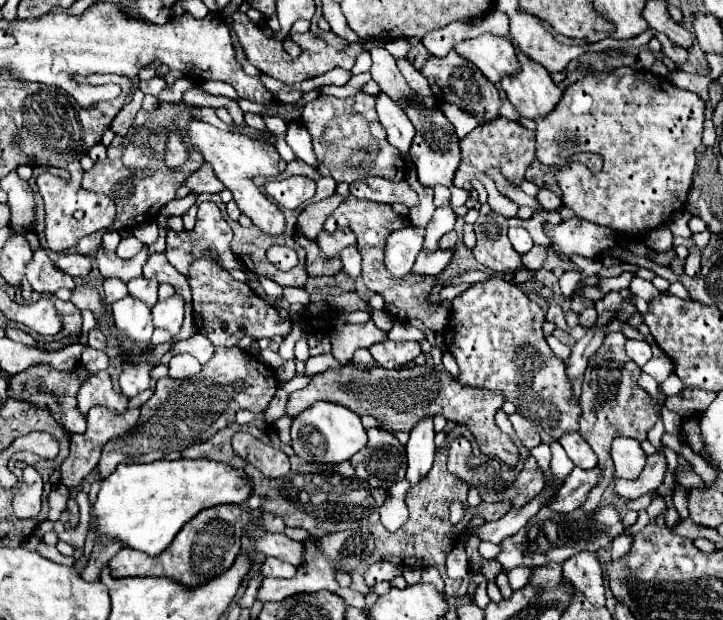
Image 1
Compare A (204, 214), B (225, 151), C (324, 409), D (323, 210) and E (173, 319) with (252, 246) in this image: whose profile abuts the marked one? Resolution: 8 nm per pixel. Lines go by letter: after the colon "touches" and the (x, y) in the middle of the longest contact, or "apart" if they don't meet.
A: touches (230, 247)
B: touches (273, 234)
C: apart
D: touches (296, 220)
E: apart

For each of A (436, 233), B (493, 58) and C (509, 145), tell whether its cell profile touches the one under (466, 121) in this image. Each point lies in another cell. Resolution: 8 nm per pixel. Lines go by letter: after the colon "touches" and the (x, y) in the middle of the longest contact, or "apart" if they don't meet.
A: apart
B: apart
C: touches (469, 132)

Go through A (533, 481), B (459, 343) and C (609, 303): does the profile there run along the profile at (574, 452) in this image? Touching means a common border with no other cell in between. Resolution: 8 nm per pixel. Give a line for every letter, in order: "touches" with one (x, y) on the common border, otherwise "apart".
A: apart
B: touches (565, 432)
C: apart

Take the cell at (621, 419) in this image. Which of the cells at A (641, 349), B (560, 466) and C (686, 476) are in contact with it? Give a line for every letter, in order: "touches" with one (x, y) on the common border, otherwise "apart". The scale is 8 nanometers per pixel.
A: touches (630, 357)
B: apart
C: apart

